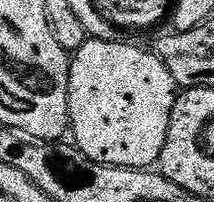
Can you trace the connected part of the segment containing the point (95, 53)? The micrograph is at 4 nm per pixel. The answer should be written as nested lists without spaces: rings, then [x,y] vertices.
[[[89,39],[71,57],[68,65],[68,123],[70,125],[70,136],[75,147],[79,148],[86,158],[90,158],[99,164],[109,164],[110,166],[122,166],[123,168],[152,168],[159,161],[162,154],[162,146],[166,142],[166,134],[170,130],[170,114],[176,105],[178,89],[170,70],[159,60],[155,51],[144,48],[135,48],[129,42],[117,42],[115,40],[94,40]]]

